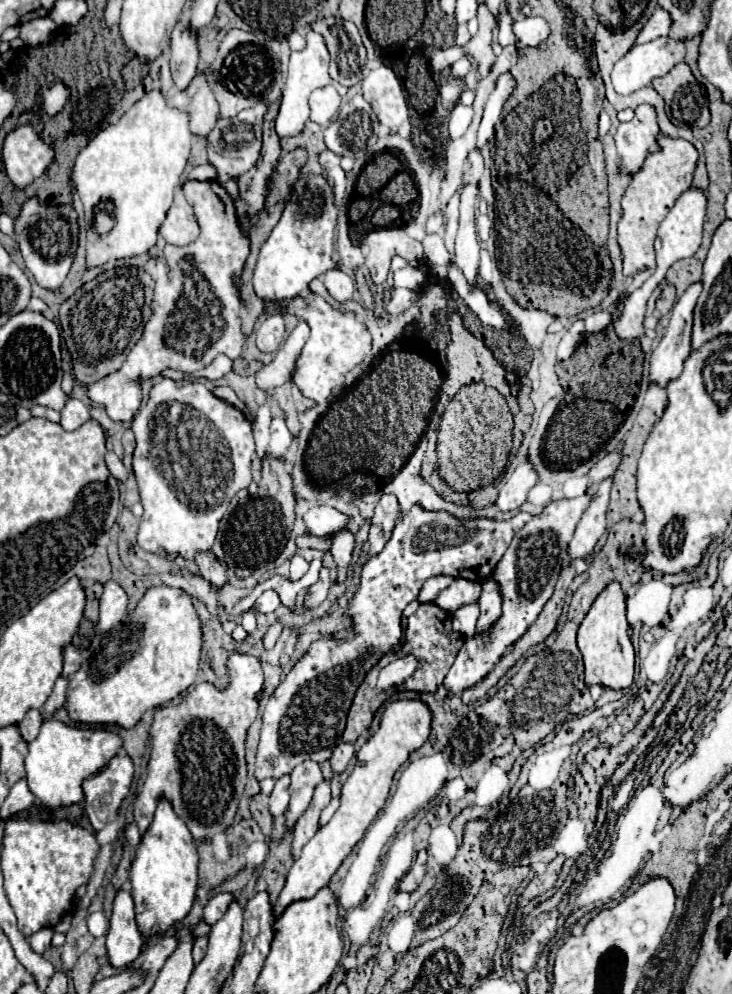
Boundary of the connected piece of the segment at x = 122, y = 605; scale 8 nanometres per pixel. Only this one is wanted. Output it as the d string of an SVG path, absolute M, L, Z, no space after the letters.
M108 580L104 584L104 592L100 598L100 618L96 628L100 632L108 632L114 624L118 624L124 618L126 606L128 606L126 592L114 580Z

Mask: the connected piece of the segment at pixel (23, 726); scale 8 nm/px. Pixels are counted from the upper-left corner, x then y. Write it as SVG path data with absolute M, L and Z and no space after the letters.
M30 710L30 712L24 716L24 720L18 724L20 734L22 734L22 738L24 738L26 742L32 742L32 740L38 736L40 726L42 726L42 714L40 714L38 710Z

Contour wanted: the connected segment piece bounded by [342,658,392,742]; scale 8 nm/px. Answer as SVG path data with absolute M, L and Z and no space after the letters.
M384 658L368 672L368 676L362 680L360 688L356 690L356 696L352 700L352 708L348 710L348 722L342 734L342 740L354 742L364 730L368 730L374 712L382 706L382 702L392 694L392 690L380 690L376 686L378 670L384 666Z

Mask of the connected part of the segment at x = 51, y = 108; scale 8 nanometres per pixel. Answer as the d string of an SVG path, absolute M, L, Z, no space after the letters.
M54 84L50 88L40 90L40 96L42 96L42 108L44 108L44 112L48 116L54 116L66 104L66 100L70 96L70 90L64 84Z

